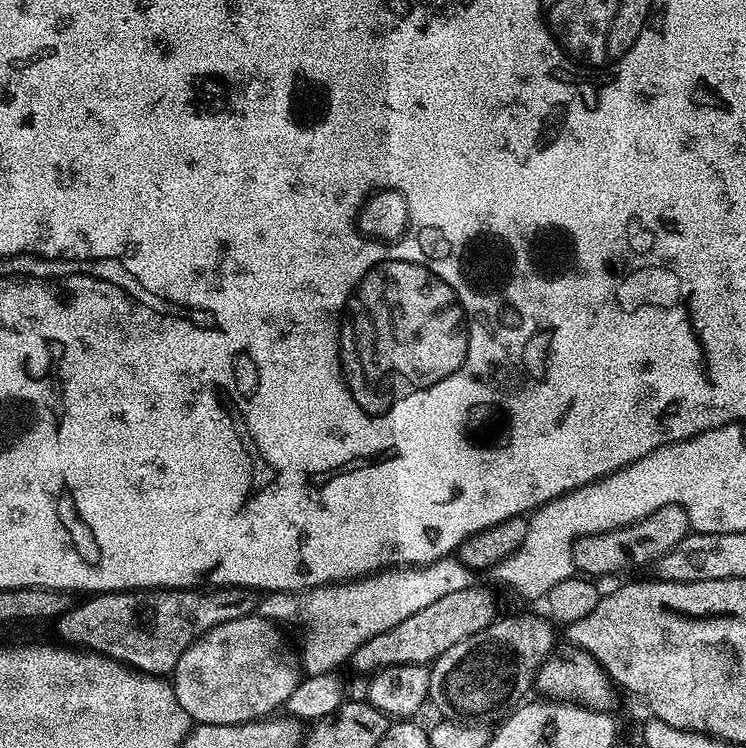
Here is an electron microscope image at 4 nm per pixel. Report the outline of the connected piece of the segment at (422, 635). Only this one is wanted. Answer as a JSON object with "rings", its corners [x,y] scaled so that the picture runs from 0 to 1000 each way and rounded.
{"rings":[[[631,783],[622,789],[613,789],[609,794],[597,794],[584,805],[570,810],[558,821],[539,828],[523,842],[513,842],[509,848],[501,848],[493,857],[485,858],[475,869],[469,888],[477,892],[476,897],[483,901],[503,901],[511,893],[523,890],[539,890],[540,888],[571,888],[578,889],[603,864],[614,864],[630,848],[641,848],[641,842],[651,842],[660,830],[666,828],[665,807],[660,797],[649,786]]]}

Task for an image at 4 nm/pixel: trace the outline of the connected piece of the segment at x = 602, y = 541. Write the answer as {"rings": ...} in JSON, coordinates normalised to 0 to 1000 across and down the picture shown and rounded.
{"rings":[[[899,674],[887,676],[887,682],[877,682],[866,693],[850,698],[838,706],[830,706],[822,711],[808,711],[795,717],[782,717],[767,731],[767,750],[772,765],[788,773],[806,773],[819,765],[847,765],[851,759],[863,759],[878,755],[898,735],[914,725],[925,710],[920,682]]]}

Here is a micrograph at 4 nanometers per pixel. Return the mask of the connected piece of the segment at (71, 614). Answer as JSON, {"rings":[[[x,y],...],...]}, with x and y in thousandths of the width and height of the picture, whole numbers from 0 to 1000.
{"rings":[[[217,786],[213,789],[184,789],[180,791],[137,791],[119,795],[109,807],[98,806],[72,829],[75,845],[84,860],[107,869],[145,877],[161,888],[194,898],[198,904],[224,905],[239,890],[239,880],[271,848],[298,837],[298,832],[314,832],[314,826],[339,822],[346,797],[336,786]]]}

